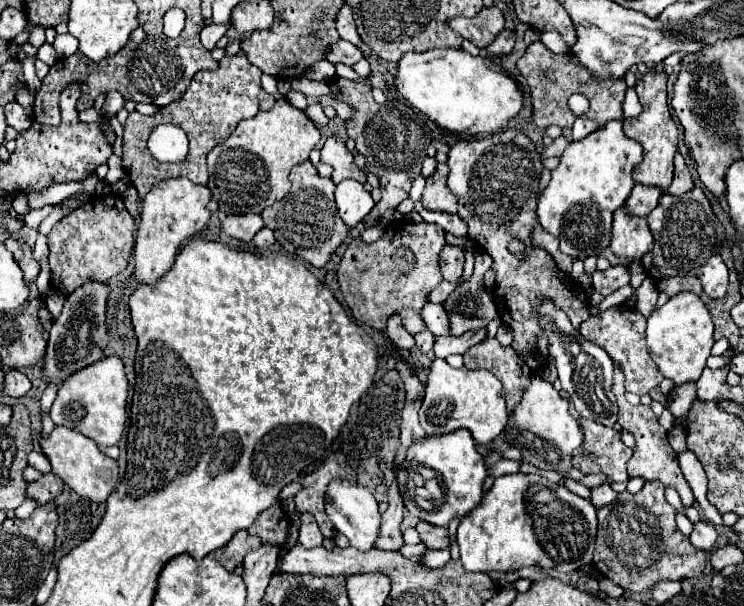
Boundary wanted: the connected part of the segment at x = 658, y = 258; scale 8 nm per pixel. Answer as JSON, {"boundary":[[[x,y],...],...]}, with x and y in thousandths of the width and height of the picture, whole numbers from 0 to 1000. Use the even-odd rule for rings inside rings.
{"boundary":[[[933,309],[930,315],[906,325],[890,318],[882,345],[868,358],[874,381],[879,388],[879,408],[863,424],[863,437],[876,460],[906,457],[906,454],[933,454],[941,460],[944,477],[954,490],[973,490],[978,474],[978,444],[968,424],[968,404],[976,398],[973,375],[960,355],[952,325],[944,312]]]}

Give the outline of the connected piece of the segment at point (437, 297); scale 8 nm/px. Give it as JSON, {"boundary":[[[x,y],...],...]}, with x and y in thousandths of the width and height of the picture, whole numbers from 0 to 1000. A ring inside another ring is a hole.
{"boundary":[[[594,464],[586,477],[581,477],[578,480],[578,487],[575,487],[575,497],[578,500],[594,500],[605,483],[608,483],[608,477],[613,474],[613,467],[602,467],[602,464]]]}

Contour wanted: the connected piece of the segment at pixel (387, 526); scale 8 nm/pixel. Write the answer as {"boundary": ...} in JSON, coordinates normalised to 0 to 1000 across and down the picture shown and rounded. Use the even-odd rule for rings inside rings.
{"boundary":[[[532,794],[524,800],[524,810],[522,810],[522,820],[524,820],[524,833],[522,833],[522,843],[513,850],[513,863],[511,863],[511,883],[503,896],[505,906],[513,906],[513,909],[535,909],[540,899],[543,899],[543,889],[540,889],[540,876],[538,876],[538,863],[540,863],[540,823],[538,823],[538,814],[535,814],[535,804],[532,804]]]}

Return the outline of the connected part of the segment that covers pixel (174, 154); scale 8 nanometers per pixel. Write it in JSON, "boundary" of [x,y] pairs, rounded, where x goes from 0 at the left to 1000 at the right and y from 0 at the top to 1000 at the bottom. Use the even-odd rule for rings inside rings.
{"boundary":[[[226,203],[204,213],[199,246],[212,266],[245,266],[253,256],[253,229],[242,210]]]}

